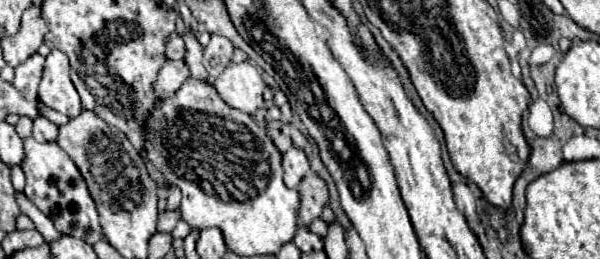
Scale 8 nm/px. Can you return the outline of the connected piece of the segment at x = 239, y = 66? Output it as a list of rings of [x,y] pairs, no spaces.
[[[244,61],[244,63],[230,63],[224,73],[214,81],[216,91],[220,97],[234,109],[244,113],[254,113],[264,105],[262,93],[266,89],[258,69]]]

